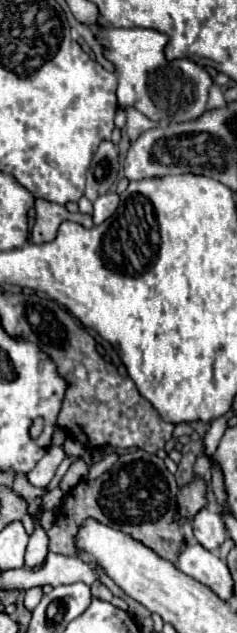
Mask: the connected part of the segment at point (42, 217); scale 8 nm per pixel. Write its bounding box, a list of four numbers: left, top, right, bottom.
[31,199,93,243]

